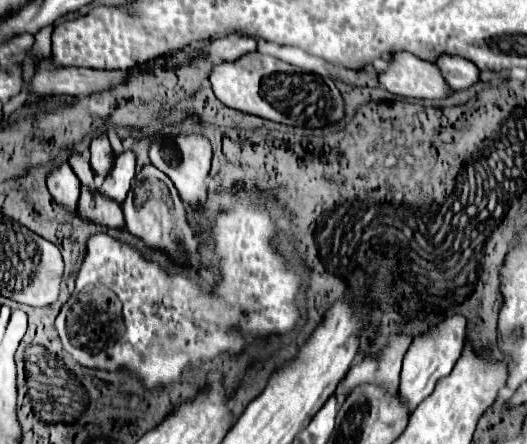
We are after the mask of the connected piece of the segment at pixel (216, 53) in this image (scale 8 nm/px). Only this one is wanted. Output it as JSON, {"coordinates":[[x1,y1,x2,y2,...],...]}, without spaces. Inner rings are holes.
{"coordinates":[[237,38,237,40,213,40,203,48,205,56,209,56,215,64,219,62,235,62,241,56,255,52,257,42,253,38]]}

